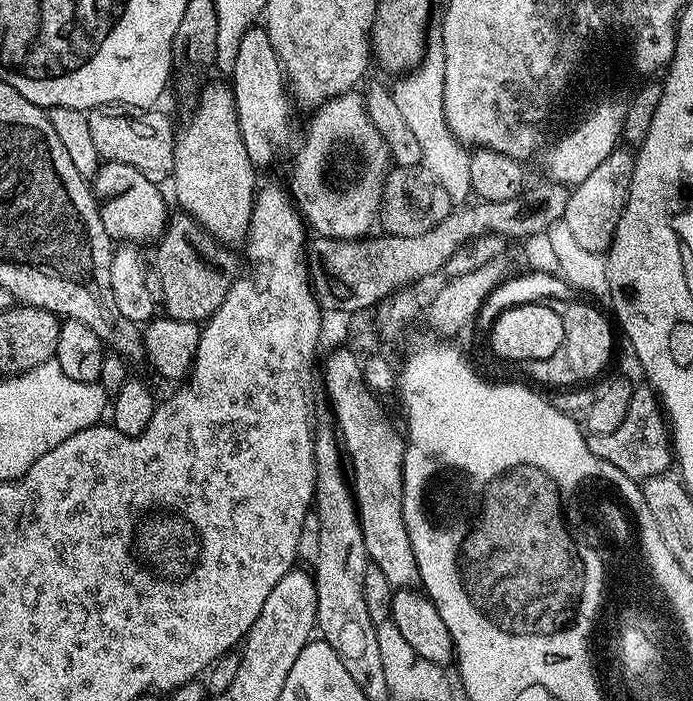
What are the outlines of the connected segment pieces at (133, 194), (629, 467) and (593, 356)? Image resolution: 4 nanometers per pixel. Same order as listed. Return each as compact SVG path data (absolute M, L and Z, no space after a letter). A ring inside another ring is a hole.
M113 160L101 163L90 187L100 209L102 226L106 226L106 234L114 242L156 242L164 235L170 211L168 212L168 204L160 193L161 185L146 178L146 174L134 170L134 166Z
M647 386L633 387L630 410L626 410L626 419L623 420L622 426L618 426L618 430L610 430L610 434L589 435L588 445L594 454L598 454L598 458L602 458L602 462L618 466L622 474L637 482L654 478L655 475L665 475L674 464L670 425L656 391Z
M595 303L572 304L563 309L564 337L562 346L550 354L550 358L527 361L528 372L540 384L553 384L553 389L564 390L569 386L580 386L592 382L596 375L608 364L612 356L612 328L608 320L595 308ZM612 327L612 328L611 328Z

